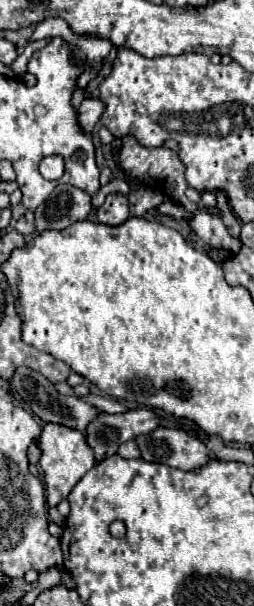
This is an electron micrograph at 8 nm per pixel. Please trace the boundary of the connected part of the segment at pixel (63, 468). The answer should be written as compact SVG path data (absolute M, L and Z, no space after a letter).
M46 422L42 426L42 432L36 440L38 448L42 450L40 456L40 468L44 472L44 482L46 482L46 492L48 492L48 506L58 506L60 500L68 498L70 490L78 484L78 480L94 468L94 452L86 444L86 438L82 432L72 430L68 426L60 426L54 422Z

